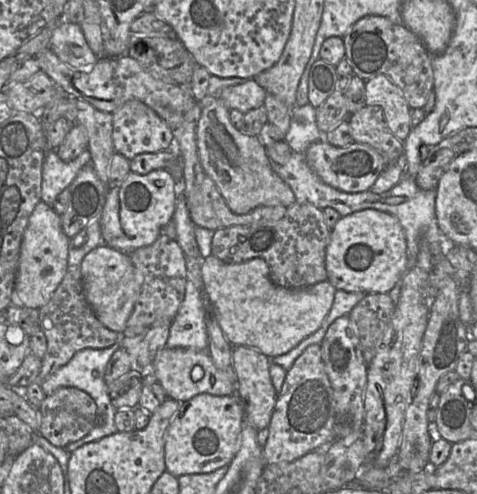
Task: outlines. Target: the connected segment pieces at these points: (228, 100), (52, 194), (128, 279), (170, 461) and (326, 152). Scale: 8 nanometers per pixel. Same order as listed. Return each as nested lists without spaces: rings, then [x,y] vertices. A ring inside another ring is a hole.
[[[253,79],[246,82],[223,88],[220,97],[230,109],[236,109],[243,114],[264,105],[267,92]]]
[[[55,149],[48,150],[42,166],[41,201],[52,206],[58,194],[70,186],[77,173],[89,163],[88,149],[70,162],[62,161]]]
[[[105,244],[90,251],[80,268],[84,295],[95,315],[104,326],[123,337],[122,332],[141,293],[142,274],[136,270],[128,253]]]
[[[198,394],[181,402],[165,434],[166,471],[179,477],[229,465],[239,449],[244,418],[244,406],[236,394]]]
[[[323,138],[310,145],[306,156],[310,167],[323,182],[345,192],[370,190],[386,168],[384,158],[375,148],[358,142],[346,147],[337,147]]]

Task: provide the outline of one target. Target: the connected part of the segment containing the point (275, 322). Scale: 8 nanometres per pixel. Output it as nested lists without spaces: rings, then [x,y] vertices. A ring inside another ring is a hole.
[[[210,255],[202,260],[201,272],[204,294],[210,300],[217,322],[227,340],[233,346],[249,347],[269,358],[289,352],[303,339],[317,331],[333,305],[336,292],[336,288],[328,280],[301,289],[277,286],[271,281],[269,267],[261,258],[240,264],[228,264]]]

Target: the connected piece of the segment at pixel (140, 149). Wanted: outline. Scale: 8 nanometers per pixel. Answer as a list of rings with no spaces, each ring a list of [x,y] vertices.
[[[130,100],[113,113],[113,146],[116,153],[128,160],[143,153],[157,153],[169,149],[173,131],[151,108],[139,100]]]

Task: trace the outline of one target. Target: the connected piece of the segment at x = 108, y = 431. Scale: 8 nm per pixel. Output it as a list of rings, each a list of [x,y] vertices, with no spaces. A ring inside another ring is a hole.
[[[119,338],[115,344],[108,348],[85,348],[78,351],[67,364],[60,367],[57,371],[40,383],[43,393],[46,396],[52,395],[58,388],[61,387],[76,387],[87,392],[95,401],[98,414],[101,414],[104,417],[104,425],[95,425],[82,439],[72,442],[65,447],[69,453],[86,443],[99,440],[118,431],[114,420],[117,409],[111,403],[109,387],[105,383],[104,375],[106,366],[111,356],[120,347],[121,339],[122,338]]]

